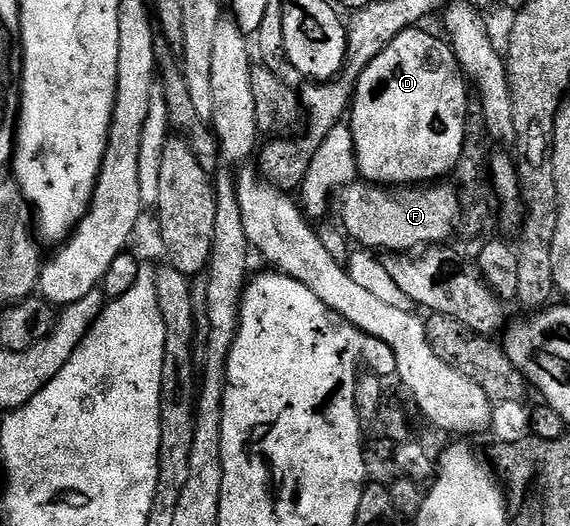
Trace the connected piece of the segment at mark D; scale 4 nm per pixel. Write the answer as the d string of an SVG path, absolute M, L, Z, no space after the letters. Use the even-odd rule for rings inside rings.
M411 28L396 36L396 40L364 68L354 87L350 127L356 144L358 173L365 181L387 188L434 184L445 179L442 178L445 174L446 177L453 175L464 148L468 79L449 41L422 29L426 28Z

